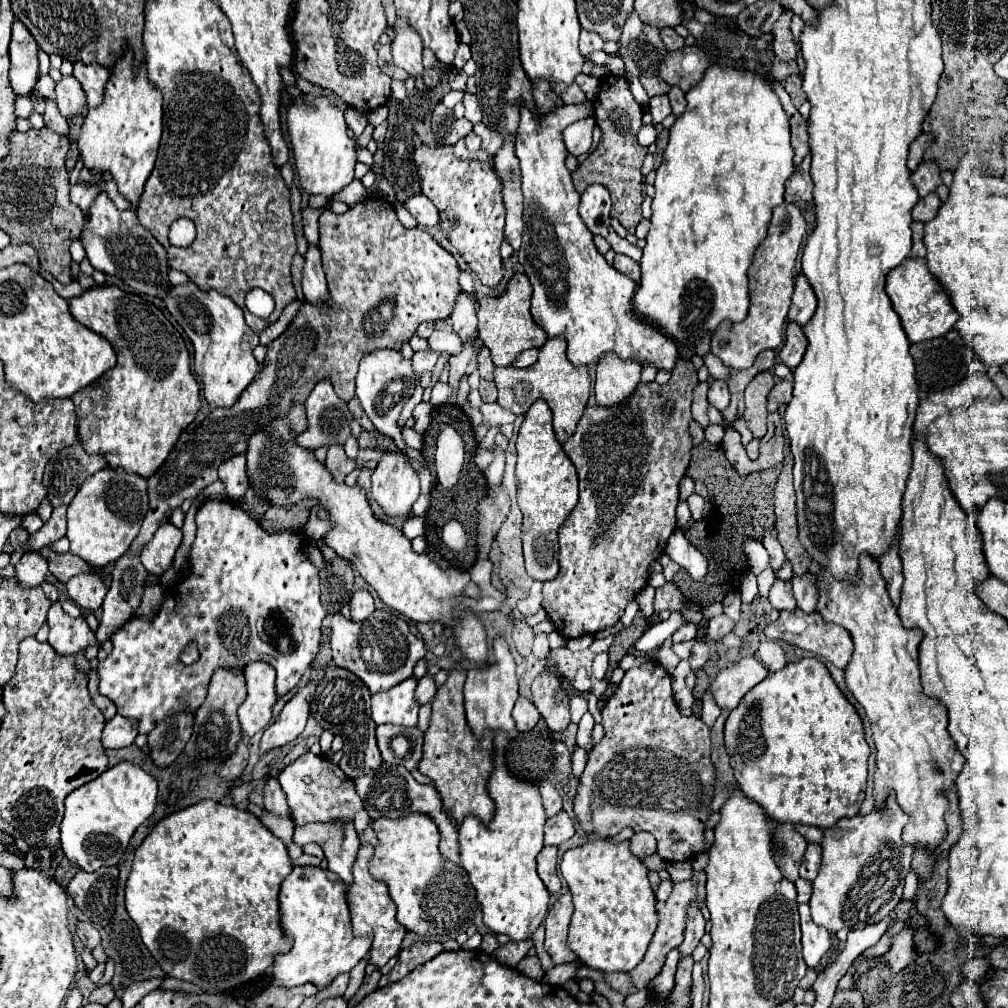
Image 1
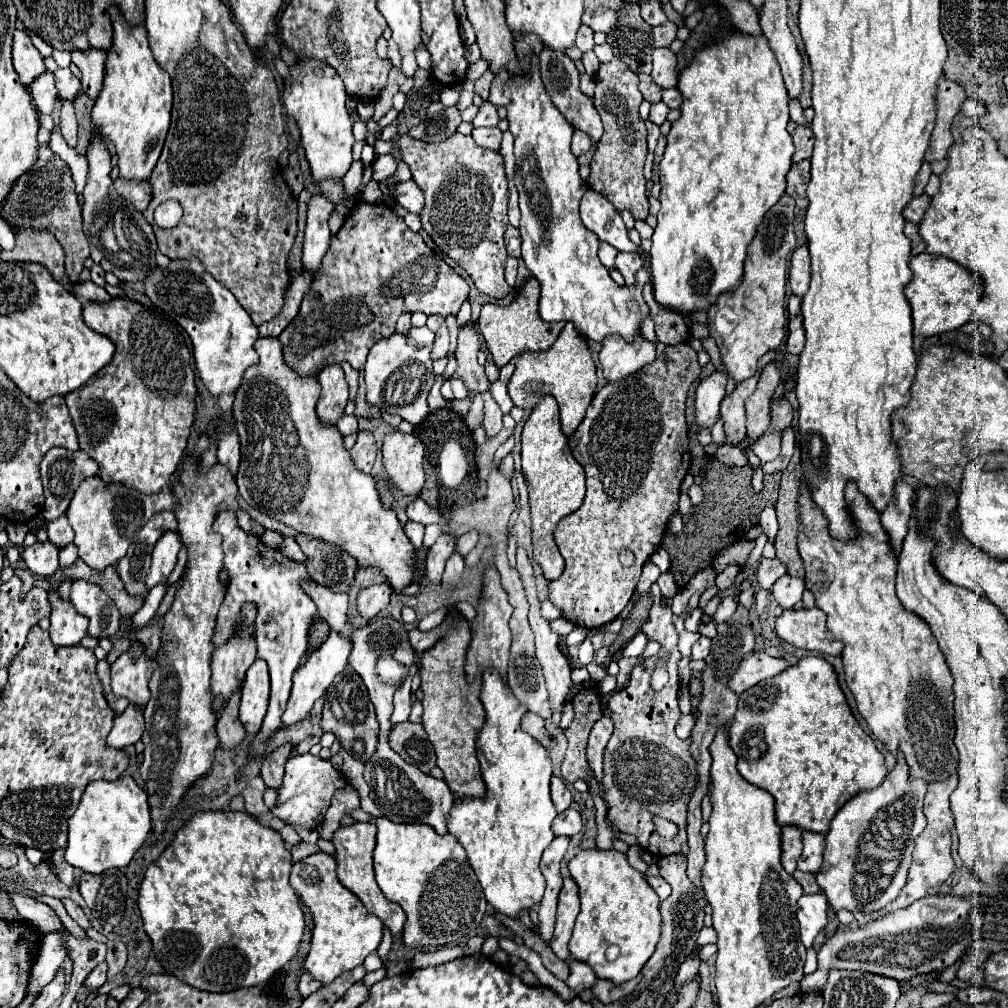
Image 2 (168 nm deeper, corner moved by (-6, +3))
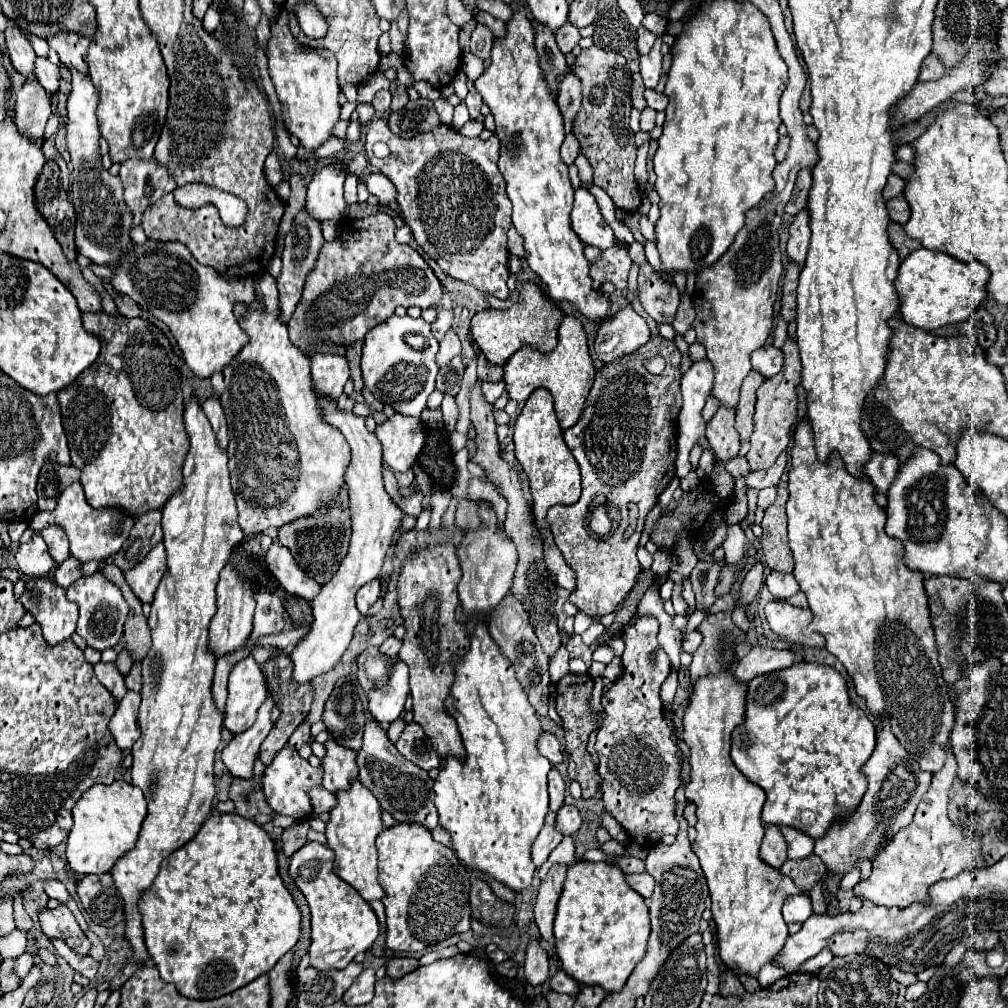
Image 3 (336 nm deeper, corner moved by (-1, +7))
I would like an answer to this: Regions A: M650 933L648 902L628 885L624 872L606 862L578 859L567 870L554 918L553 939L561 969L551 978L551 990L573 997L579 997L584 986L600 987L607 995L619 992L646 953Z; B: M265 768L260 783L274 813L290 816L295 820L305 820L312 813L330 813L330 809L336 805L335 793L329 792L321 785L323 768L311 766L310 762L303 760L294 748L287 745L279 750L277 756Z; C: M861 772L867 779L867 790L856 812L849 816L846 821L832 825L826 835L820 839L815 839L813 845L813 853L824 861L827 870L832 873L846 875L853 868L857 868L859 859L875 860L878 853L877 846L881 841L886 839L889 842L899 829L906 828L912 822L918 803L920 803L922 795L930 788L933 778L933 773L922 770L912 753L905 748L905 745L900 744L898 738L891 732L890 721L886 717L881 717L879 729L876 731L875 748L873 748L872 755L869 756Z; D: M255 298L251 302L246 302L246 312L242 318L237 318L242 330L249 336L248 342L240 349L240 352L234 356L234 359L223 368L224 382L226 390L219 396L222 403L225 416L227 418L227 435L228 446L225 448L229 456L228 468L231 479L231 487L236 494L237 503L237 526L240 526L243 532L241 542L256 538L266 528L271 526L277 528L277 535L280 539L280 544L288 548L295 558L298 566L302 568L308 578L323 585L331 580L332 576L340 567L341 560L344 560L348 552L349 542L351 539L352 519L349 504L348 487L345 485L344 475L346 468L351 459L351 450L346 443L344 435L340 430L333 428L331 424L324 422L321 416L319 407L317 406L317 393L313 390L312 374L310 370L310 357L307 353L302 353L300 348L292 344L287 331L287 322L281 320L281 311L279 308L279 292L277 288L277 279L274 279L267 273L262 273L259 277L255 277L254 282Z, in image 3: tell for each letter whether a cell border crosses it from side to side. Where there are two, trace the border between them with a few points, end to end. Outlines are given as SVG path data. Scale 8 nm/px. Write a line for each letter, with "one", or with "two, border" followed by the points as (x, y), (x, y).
A: two, border (561, 969), (572, 977), (583, 986)
B: two, border (321, 785), (314, 786), (307, 793), (313, 812)
C: one
D: two, border (344, 484), (334, 498), (323, 504), (316, 511), (292, 519), (278, 529)

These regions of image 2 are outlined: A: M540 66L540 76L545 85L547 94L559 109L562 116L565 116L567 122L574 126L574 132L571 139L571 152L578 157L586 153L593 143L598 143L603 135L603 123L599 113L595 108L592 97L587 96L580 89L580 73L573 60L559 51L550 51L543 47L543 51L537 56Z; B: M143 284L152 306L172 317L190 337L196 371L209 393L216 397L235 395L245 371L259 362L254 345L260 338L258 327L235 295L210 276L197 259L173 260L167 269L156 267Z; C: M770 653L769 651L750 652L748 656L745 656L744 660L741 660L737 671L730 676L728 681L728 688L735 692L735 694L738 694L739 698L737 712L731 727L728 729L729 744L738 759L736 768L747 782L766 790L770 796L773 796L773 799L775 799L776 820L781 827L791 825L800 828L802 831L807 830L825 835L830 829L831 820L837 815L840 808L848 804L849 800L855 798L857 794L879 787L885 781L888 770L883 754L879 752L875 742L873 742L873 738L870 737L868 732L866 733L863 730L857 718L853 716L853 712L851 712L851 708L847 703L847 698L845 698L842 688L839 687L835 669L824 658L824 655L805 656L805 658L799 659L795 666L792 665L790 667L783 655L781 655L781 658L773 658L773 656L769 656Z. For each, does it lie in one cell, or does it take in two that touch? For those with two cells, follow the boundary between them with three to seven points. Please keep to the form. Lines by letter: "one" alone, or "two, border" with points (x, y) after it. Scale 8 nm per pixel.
A: two, border (574, 129), (580, 128), (586, 131), (592, 143)
B: one
C: two, border (789, 667), (787, 666), (776, 675), (748, 687), (738, 695)

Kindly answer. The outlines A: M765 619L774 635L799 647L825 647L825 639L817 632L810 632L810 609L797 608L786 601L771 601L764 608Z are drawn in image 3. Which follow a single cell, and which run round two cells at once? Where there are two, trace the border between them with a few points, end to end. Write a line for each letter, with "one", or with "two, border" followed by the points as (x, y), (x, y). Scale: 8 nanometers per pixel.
A: one

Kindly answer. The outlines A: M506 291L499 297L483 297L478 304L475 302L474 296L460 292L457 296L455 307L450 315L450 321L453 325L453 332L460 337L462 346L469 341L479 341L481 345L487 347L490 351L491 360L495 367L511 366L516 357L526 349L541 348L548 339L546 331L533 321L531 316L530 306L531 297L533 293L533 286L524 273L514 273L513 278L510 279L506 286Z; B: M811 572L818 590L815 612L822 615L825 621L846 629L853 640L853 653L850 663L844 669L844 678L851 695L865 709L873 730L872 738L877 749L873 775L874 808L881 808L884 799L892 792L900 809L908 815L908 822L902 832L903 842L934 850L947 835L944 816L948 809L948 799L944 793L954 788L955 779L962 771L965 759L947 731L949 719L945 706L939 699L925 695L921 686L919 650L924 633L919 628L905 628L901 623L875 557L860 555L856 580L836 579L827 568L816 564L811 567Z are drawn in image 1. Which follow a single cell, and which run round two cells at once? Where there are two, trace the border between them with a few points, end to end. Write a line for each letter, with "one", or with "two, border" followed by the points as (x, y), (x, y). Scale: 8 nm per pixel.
A: two, border (478, 304), (475, 313), (477, 317), (478, 340)
B: one

